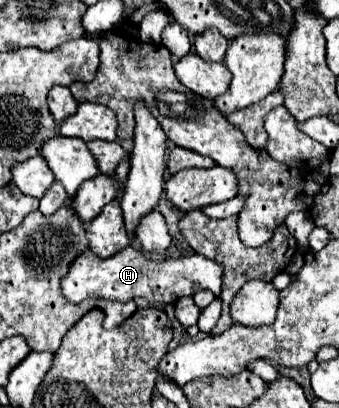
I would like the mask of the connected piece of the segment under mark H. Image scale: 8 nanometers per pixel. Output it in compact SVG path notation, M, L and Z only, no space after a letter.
M127 246L123 252L103 260L91 250L85 250L69 268L69 274L61 282L63 296L71 302L81 302L85 298L105 298L129 302L135 296L149 302L173 304L183 296L193 296L199 290L211 290L215 296L221 292L221 264L193 254L181 258L165 258L163 262L149 260L139 248Z

